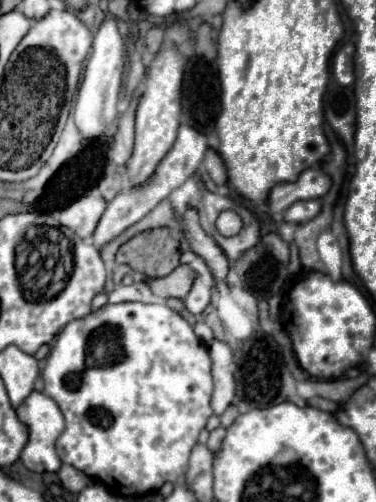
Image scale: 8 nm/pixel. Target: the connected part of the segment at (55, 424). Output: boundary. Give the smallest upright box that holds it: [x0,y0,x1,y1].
[17,390,65,472]

